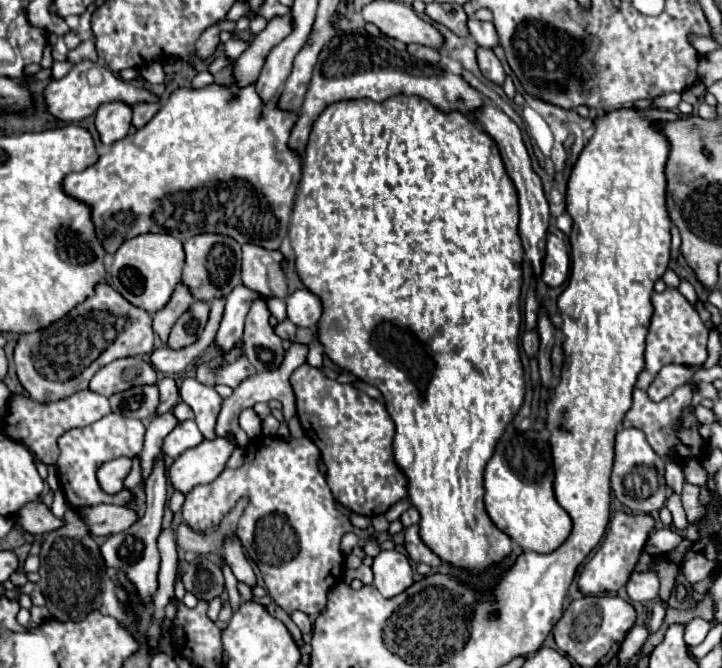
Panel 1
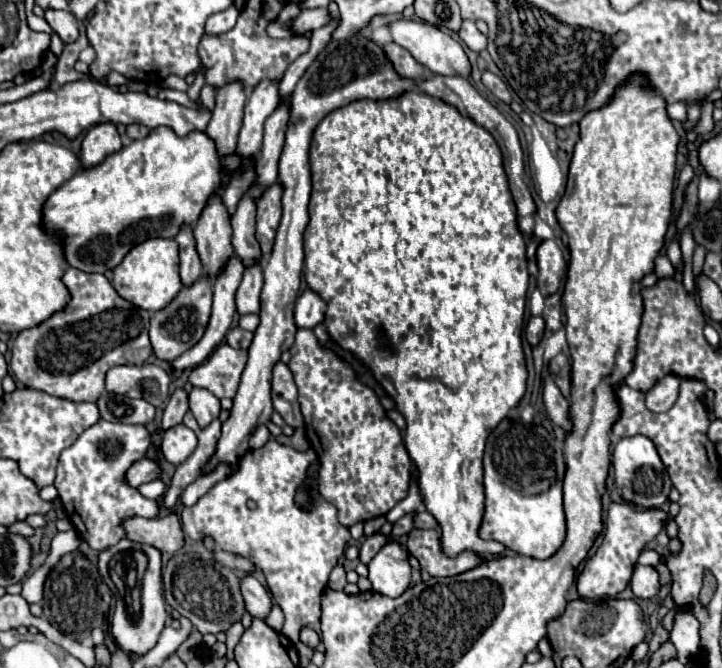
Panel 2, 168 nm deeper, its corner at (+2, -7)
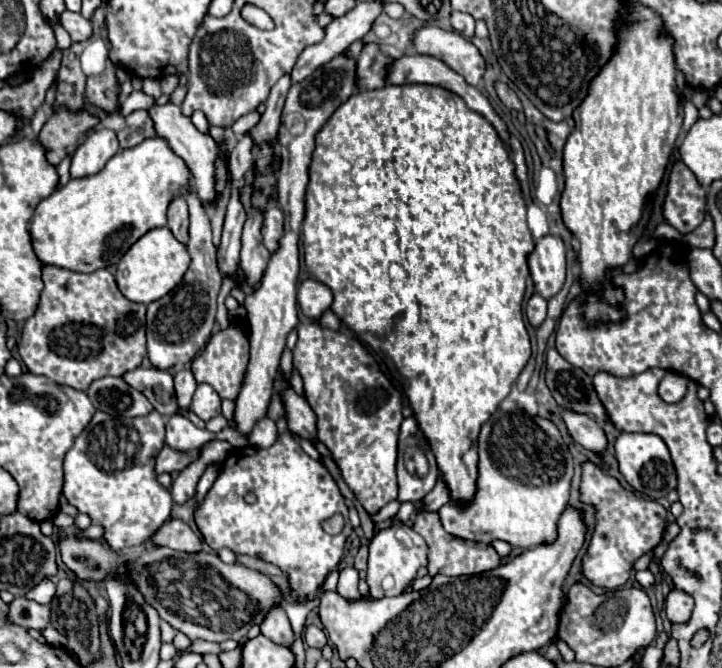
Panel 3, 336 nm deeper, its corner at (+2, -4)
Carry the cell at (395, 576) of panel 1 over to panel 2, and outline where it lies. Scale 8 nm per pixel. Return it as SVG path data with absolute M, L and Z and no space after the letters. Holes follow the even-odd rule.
M388 541L368 563L368 579L376 593L400 597L410 587L410 563L398 543Z

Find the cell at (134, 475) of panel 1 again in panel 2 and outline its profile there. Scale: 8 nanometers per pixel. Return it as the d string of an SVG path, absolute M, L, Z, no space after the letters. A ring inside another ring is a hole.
M156 479L156 481L150 481L146 485L140 485L138 491L148 499L160 499L164 495L164 483L160 479Z

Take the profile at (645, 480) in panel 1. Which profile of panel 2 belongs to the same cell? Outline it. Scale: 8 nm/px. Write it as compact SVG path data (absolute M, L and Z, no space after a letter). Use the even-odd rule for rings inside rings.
M644 435L622 437L612 451L612 465L614 465L614 475L616 475L616 491L626 503L638 505L644 509L658 509L668 499L672 481L666 473L664 463L660 461L656 453L654 443L648 437Z

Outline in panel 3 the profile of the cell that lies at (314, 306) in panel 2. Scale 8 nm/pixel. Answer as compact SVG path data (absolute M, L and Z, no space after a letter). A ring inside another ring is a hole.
M308 278L298 288L298 304L304 316L318 320L332 306L332 292L326 284Z

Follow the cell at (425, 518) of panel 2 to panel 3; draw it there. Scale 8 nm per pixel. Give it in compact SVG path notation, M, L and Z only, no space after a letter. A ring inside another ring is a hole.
M498 408L490 420L482 426L478 436L478 478L476 478L476 494L472 502L464 506L456 506L456 500L444 504L438 510L442 526L448 534L472 542L494 542L504 540L510 546L534 548L544 542L552 542L556 538L556 522L570 498L570 482L572 482L572 454L568 444L562 440L560 430L546 418L530 416L522 408Z

